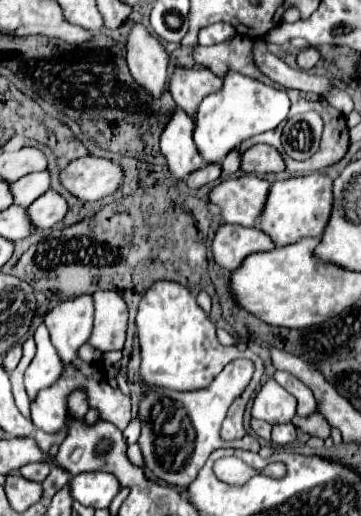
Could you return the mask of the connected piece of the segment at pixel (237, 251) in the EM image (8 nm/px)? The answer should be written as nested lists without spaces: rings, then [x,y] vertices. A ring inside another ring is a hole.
[[[224,224],[214,236],[212,254],[216,264],[226,270],[238,270],[248,254],[274,250],[276,242],[256,228],[244,228],[234,224]]]

